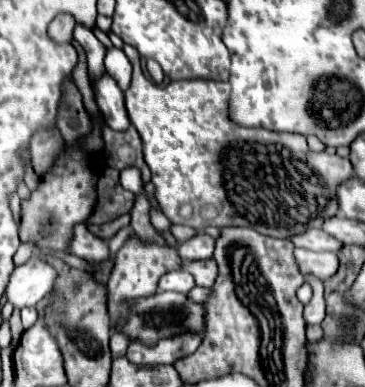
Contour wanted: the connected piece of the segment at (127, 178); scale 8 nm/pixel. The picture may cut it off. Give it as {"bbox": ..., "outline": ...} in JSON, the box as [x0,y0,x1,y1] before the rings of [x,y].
{"bbox":[120,166,158,207],"outline":[[[128,166],[124,170],[120,170],[120,184],[122,188],[134,192],[134,194],[144,194],[148,197],[151,202],[151,206],[158,207],[156,199],[153,195],[149,195],[144,186],[142,186],[142,180],[140,180],[140,170],[136,166]]]}

